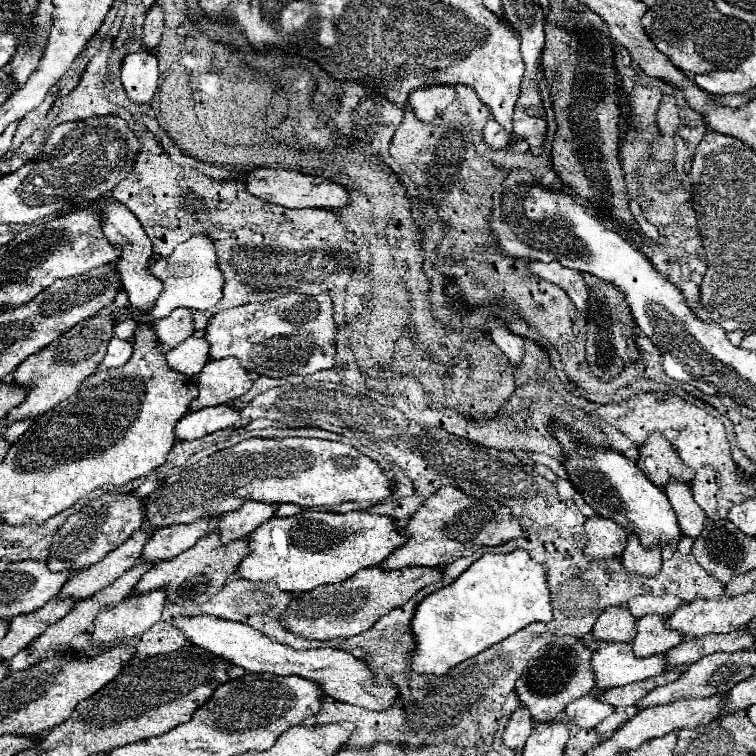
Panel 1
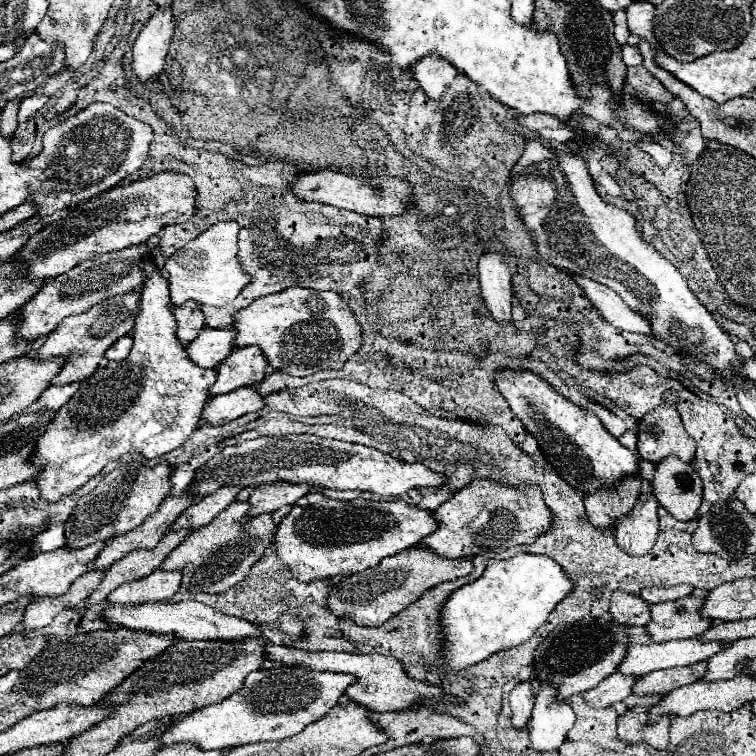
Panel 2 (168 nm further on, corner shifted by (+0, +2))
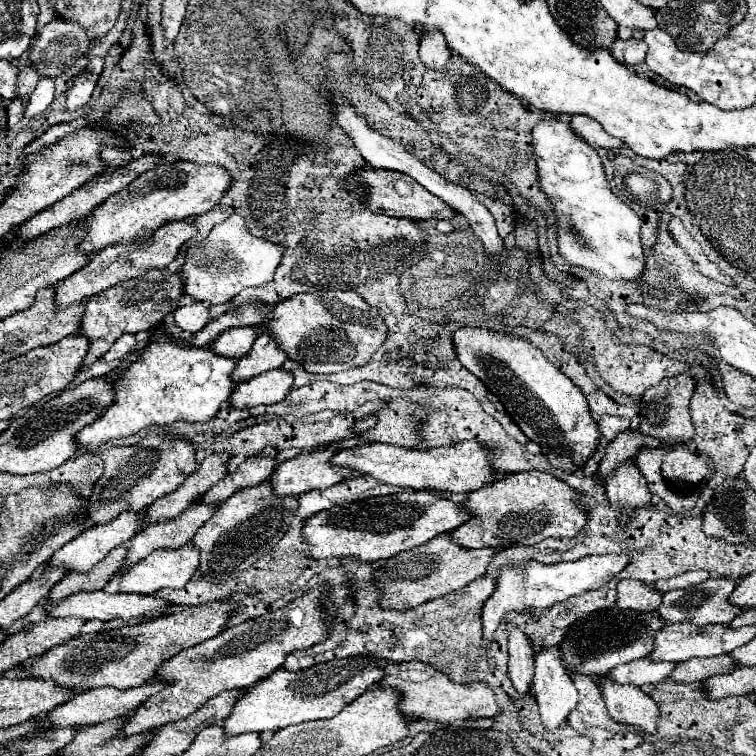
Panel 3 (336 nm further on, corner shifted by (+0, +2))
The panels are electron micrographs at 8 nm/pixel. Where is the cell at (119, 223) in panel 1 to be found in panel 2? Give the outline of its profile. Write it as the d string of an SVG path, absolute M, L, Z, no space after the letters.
M144 261L144 273L148 273L142 287L140 313L134 325L134 347L130 355L122 361L110 361L108 367L98 369L76 395L58 409L54 421L48 425L46 433L40 437L34 453L34 463L42 467L38 489L48 501L60 501L64 495L82 487L88 479L102 471L110 459L120 459L126 453L140 453L146 459L160 457L176 447L180 447L192 431L200 425L202 409L208 403L210 387L214 385L218 373L216 369L202 369L194 365L188 357L186 347L176 337L176 321L172 315L172 303L168 295L168 285L158 273L152 261Z

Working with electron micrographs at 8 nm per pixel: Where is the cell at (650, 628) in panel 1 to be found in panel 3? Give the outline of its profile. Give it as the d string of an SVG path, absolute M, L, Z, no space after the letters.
M706 579L700 585L694 587L686 587L686 589L678 589L678 591L668 591L662 595L662 605L658 609L658 615L664 619L664 623L692 623L696 627L704 627L704 625L726 625L730 623L738 613L740 607L734 607L728 603L730 593L734 591L736 581L728 581L728 579Z

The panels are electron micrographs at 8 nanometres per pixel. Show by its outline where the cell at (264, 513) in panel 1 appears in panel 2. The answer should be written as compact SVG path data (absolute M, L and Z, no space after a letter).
M274 481L268 485L260 485L248 499L252 505L250 515L256 517L260 513L274 513L284 505L294 505L308 491L312 491L312 485L308 485L308 483Z

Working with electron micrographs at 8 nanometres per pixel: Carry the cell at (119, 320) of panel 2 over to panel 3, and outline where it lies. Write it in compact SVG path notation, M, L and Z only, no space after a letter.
M150 269L144 277L122 281L122 285L116 285L108 291L90 297L84 305L78 329L78 335L84 335L90 341L90 349L82 361L82 367L88 367L98 361L120 335L150 331L154 325L158 325L168 313L178 307L178 299L182 297L180 283L182 279L178 277L178 273L168 273L166 269Z

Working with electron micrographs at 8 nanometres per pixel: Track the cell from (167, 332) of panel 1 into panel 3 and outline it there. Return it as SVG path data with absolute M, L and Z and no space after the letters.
M196 301L192 305L186 305L186 307L178 307L172 315L174 315L176 325L190 335L198 333L208 323L208 307L200 301Z

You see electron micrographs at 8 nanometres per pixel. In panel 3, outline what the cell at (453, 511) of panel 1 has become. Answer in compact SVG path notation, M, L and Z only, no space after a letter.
M526 471L526 473L514 473L506 475L502 479L496 479L492 485L482 485L480 491L470 493L468 499L462 503L464 511L470 515L464 525L460 525L456 531L450 533L456 545L466 547L466 549L482 549L482 547L492 547L492 549L508 549L508 547L518 547L518 545L536 545L546 537L574 537L584 525L586 525L586 515L576 507L578 493L568 487L564 481L552 477L550 473L542 471Z

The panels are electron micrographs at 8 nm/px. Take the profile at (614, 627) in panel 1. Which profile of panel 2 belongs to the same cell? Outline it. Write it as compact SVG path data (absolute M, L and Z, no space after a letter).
M622 589L612 593L610 613L614 621L626 625L648 625L650 621L650 605L636 593L626 593Z

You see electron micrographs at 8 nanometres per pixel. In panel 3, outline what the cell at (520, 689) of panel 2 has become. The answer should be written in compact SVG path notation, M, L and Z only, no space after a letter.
M508 623L508 631L510 631L510 641L508 641L508 653L510 653L508 675L510 675L512 685L518 691L518 695L524 697L524 695L528 695L530 685L532 685L534 647L530 645L526 635L518 627Z

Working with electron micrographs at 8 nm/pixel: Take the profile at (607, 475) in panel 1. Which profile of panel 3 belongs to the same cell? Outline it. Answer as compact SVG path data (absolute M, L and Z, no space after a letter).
M462 327L452 339L460 363L500 399L524 435L542 447L552 467L574 473L594 457L600 445L600 431L586 397L536 347L524 339L476 327Z

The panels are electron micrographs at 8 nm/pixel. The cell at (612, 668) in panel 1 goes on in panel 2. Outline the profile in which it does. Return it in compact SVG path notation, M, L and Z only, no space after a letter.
M648 633L632 637L628 643L628 653L620 665L618 671L624 671L628 675L648 675L658 669L670 669L670 667L682 667L682 665L692 665L704 659L710 659L712 655L720 653L724 647L730 643L720 643L720 641L700 641L700 639L678 639L678 641L664 641L664 643L654 643Z

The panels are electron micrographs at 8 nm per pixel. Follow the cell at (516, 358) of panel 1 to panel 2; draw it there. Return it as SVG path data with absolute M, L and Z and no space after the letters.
M488 251L478 259L478 279L482 287L482 297L492 317L498 323L510 323L510 299L512 299L512 271L504 255Z

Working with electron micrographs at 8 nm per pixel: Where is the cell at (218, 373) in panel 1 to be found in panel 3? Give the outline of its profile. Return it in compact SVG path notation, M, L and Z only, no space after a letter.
M260 333L252 349L244 357L240 357L240 361L236 363L236 369L232 371L232 381L234 383L248 381L260 373L282 367L284 361L286 361L286 355L276 347L272 337L266 333Z

